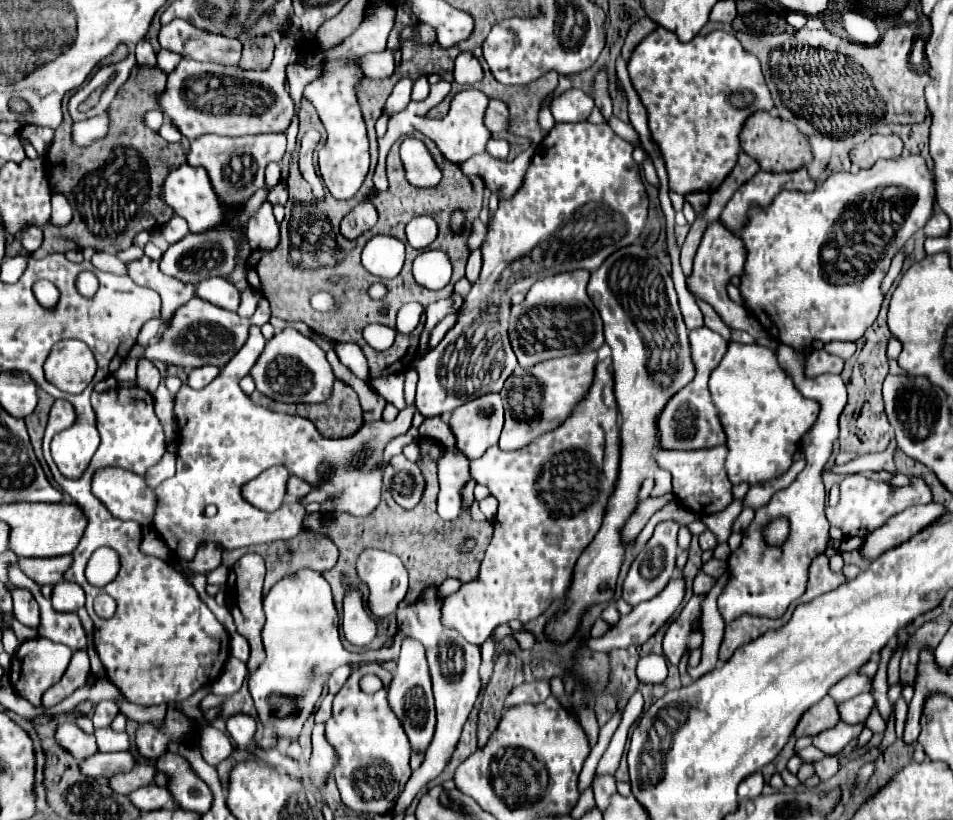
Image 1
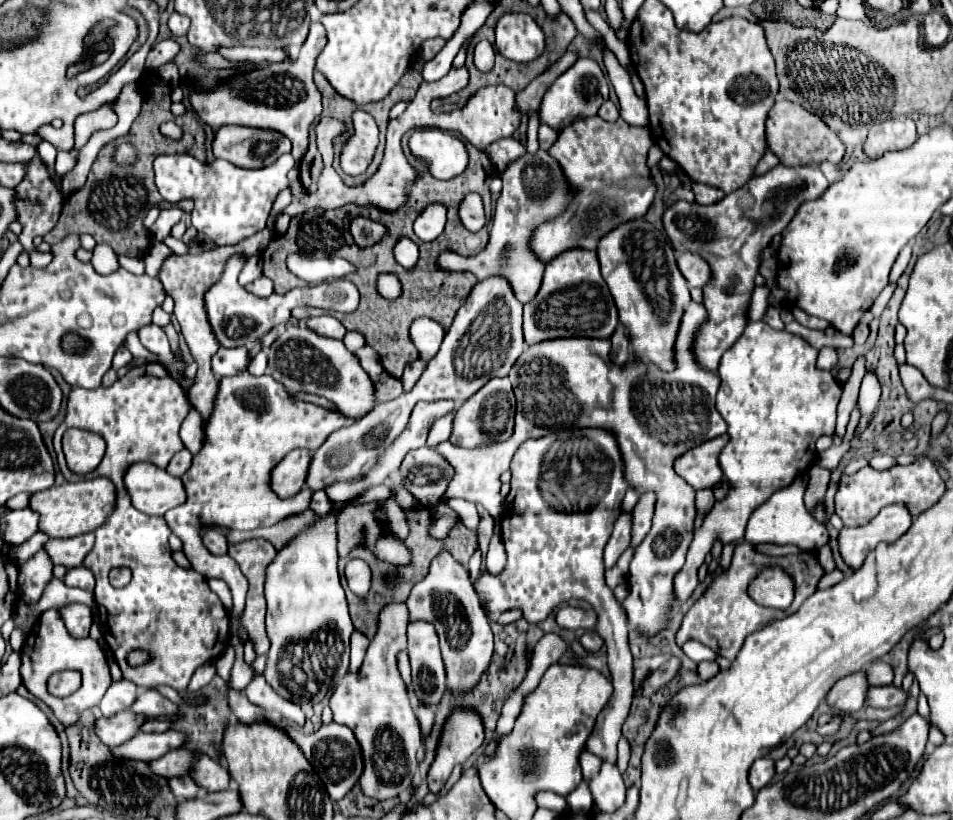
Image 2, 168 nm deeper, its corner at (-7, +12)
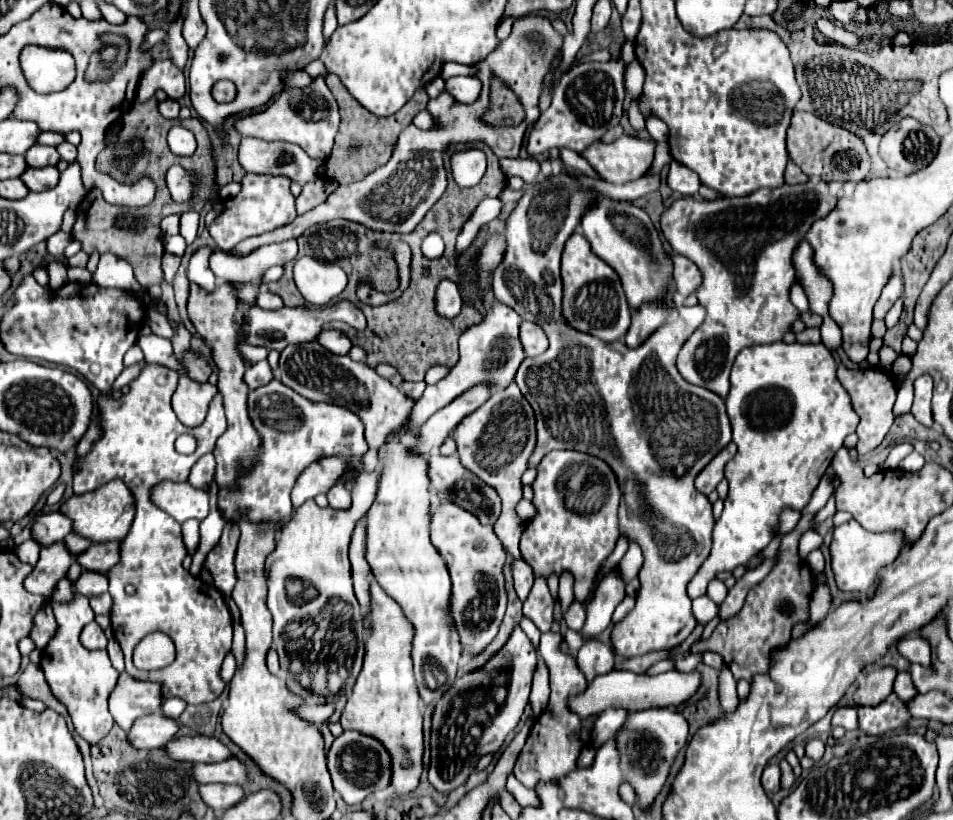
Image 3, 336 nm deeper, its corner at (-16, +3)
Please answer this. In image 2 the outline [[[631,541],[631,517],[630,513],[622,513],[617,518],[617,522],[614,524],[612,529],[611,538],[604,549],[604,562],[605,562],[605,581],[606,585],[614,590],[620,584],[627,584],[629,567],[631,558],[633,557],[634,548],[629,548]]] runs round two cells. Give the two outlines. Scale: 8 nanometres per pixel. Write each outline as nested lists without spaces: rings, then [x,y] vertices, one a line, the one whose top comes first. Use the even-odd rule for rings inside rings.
[[[622,513],[612,529],[611,538],[604,549],[605,570],[617,563],[619,557],[628,550],[631,541],[631,517],[630,513]]]
[[[628,548],[628,550],[625,550],[611,570],[606,569],[604,572],[605,581],[607,583],[606,585],[611,590],[614,590],[620,584],[627,584],[631,558],[633,557],[633,550],[634,548]]]

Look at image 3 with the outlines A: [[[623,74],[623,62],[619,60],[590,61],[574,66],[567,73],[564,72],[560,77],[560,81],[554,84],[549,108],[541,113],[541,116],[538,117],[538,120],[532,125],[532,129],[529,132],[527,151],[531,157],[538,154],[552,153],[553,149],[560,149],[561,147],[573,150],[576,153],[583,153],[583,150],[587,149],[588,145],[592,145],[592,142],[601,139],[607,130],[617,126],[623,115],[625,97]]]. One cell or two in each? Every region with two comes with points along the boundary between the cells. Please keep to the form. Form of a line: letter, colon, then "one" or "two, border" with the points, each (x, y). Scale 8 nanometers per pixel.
A: one

